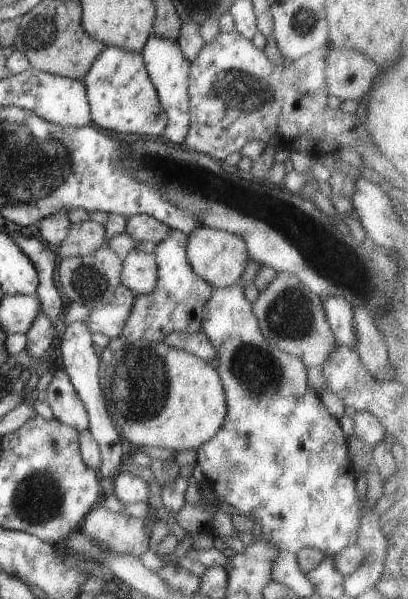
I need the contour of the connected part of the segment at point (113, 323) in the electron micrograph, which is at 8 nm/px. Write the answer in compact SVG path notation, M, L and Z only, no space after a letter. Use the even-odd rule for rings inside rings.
M123 283L115 287L113 301L109 301L99 307L91 308L88 319L82 322L89 326L91 333L103 333L111 339L121 335L121 329L125 327L131 307L135 303L137 295Z

